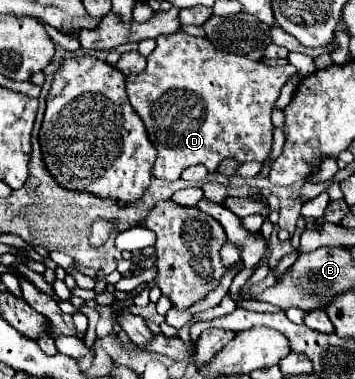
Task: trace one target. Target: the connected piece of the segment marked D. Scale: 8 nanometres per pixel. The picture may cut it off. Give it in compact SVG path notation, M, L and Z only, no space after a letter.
M183 31L157 37L157 47L147 57L145 71L127 77L129 101L143 119L149 139L157 149L153 175L165 181L175 181L181 177L183 169L191 165L205 165L209 173L215 173L219 163L227 157L265 161L273 147L273 105L281 87L295 75L295 71L293 65L267 65L263 61L217 51L205 37L191 37Z

